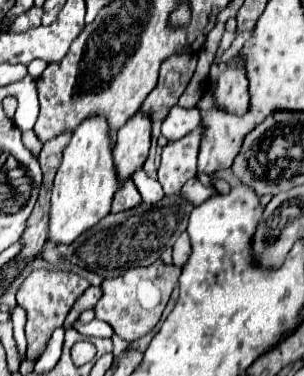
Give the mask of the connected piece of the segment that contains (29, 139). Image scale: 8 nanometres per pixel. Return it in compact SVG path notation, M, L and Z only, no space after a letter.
M33 130L23 132L22 141L24 141L24 145L32 151L32 155L38 155L38 153L40 153L42 143L40 143L40 139L36 139L36 135L34 135Z

